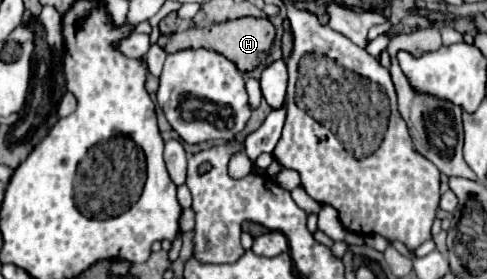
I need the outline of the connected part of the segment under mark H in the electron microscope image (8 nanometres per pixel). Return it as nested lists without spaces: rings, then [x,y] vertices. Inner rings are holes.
[[[237,18],[237,20],[227,20],[221,24],[211,24],[205,28],[193,26],[187,30],[177,30],[173,34],[161,34],[157,44],[165,52],[179,52],[187,48],[209,48],[227,56],[231,62],[237,64],[241,72],[251,72],[269,58],[273,40],[275,40],[275,26],[267,18]]]

